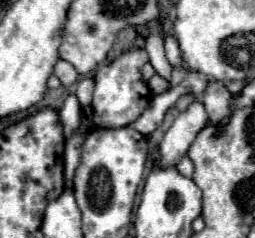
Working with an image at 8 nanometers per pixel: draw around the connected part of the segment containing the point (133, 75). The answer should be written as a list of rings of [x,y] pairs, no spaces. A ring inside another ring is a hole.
[[[134,48],[134,50],[122,52],[112,62],[100,64],[96,68],[96,74],[94,74],[96,88],[94,88],[92,108],[94,108],[96,120],[98,120],[100,126],[104,126],[104,128],[122,128],[122,126],[130,124],[132,120],[136,120],[144,112],[144,108],[150,102],[150,88],[142,80],[142,66],[146,62],[148,62],[146,50]]]

